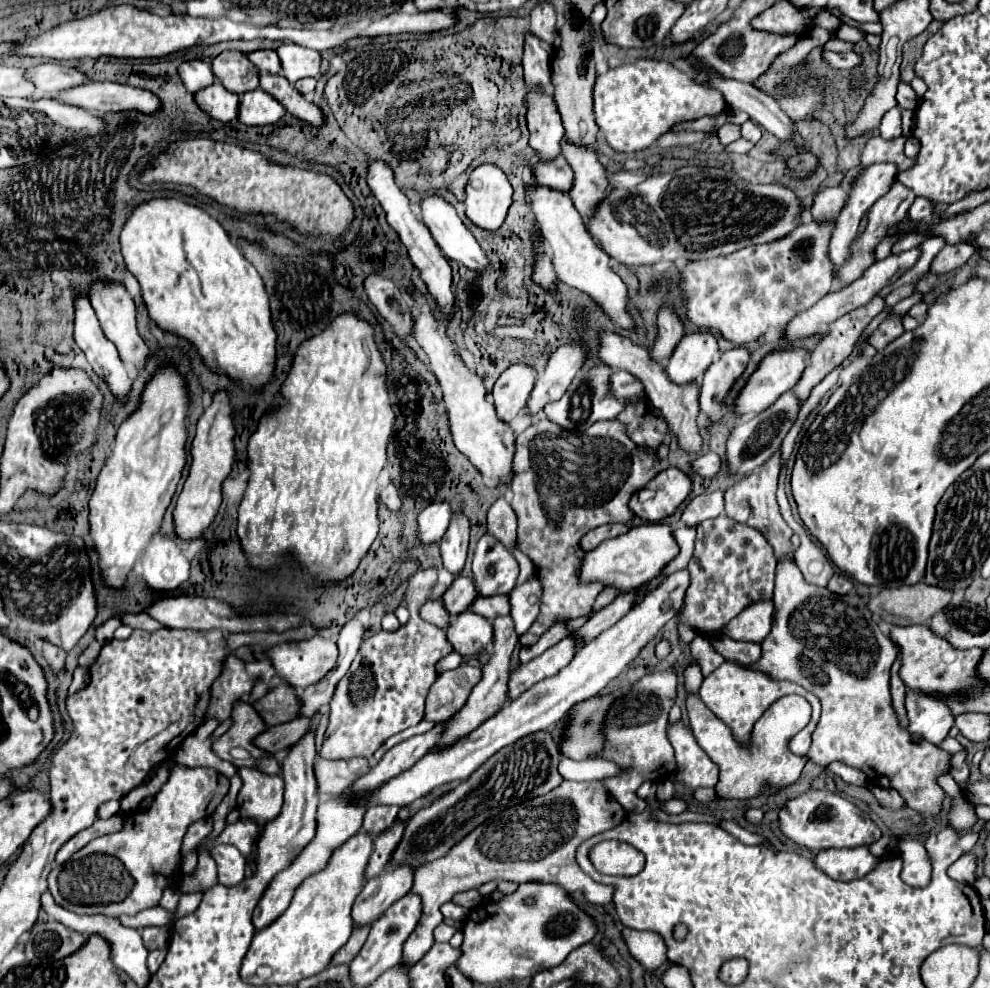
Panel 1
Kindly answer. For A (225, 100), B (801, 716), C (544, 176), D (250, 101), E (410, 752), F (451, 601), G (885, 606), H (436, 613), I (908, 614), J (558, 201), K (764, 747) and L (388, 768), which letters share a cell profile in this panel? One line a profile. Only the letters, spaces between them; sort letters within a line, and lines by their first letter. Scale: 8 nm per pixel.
A
B K
C
D
E L
F
G I
H
J

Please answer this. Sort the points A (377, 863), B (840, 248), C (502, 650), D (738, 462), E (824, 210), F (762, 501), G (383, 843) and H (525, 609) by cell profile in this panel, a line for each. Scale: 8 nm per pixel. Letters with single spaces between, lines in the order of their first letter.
A G
B
C
D
E
F
H

